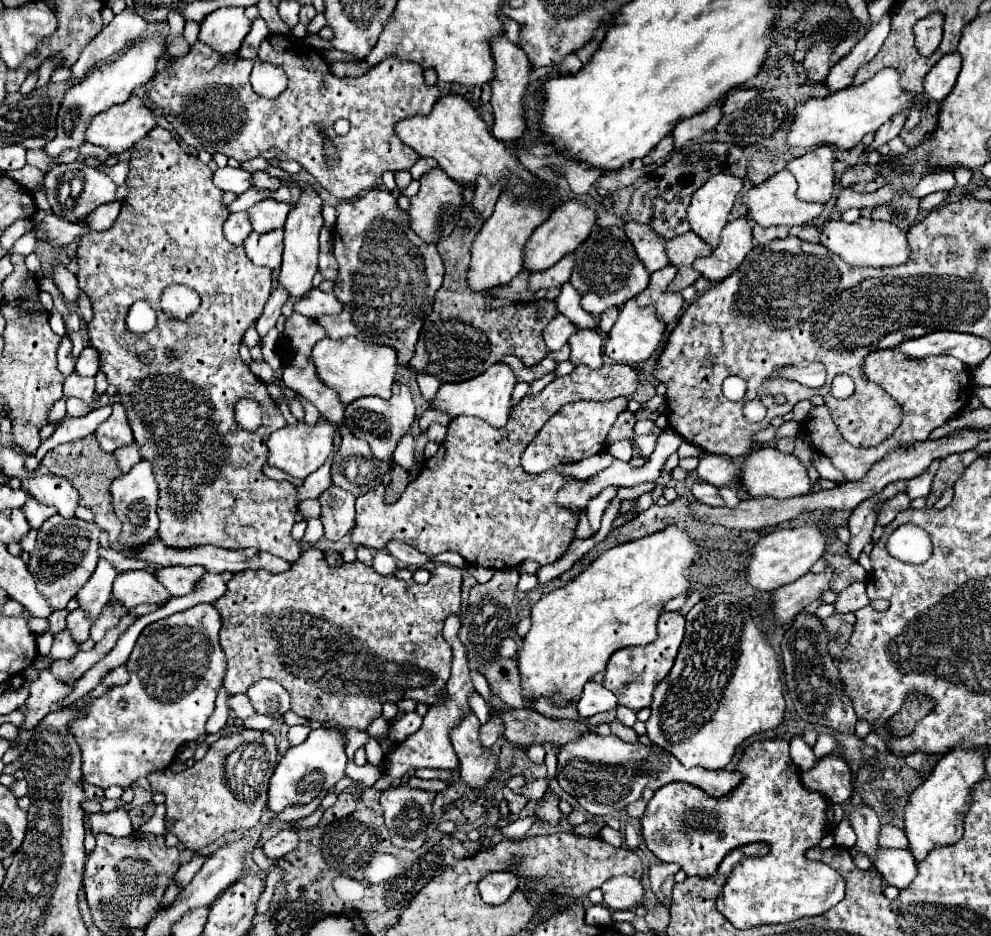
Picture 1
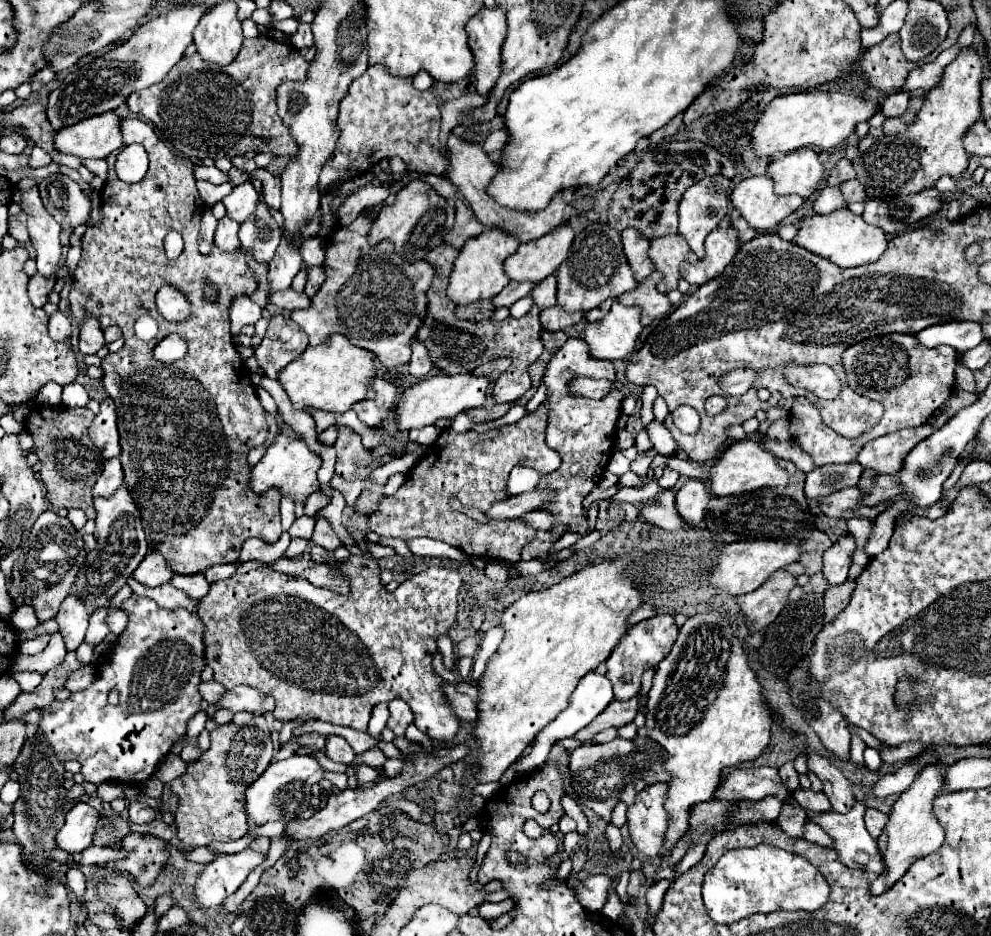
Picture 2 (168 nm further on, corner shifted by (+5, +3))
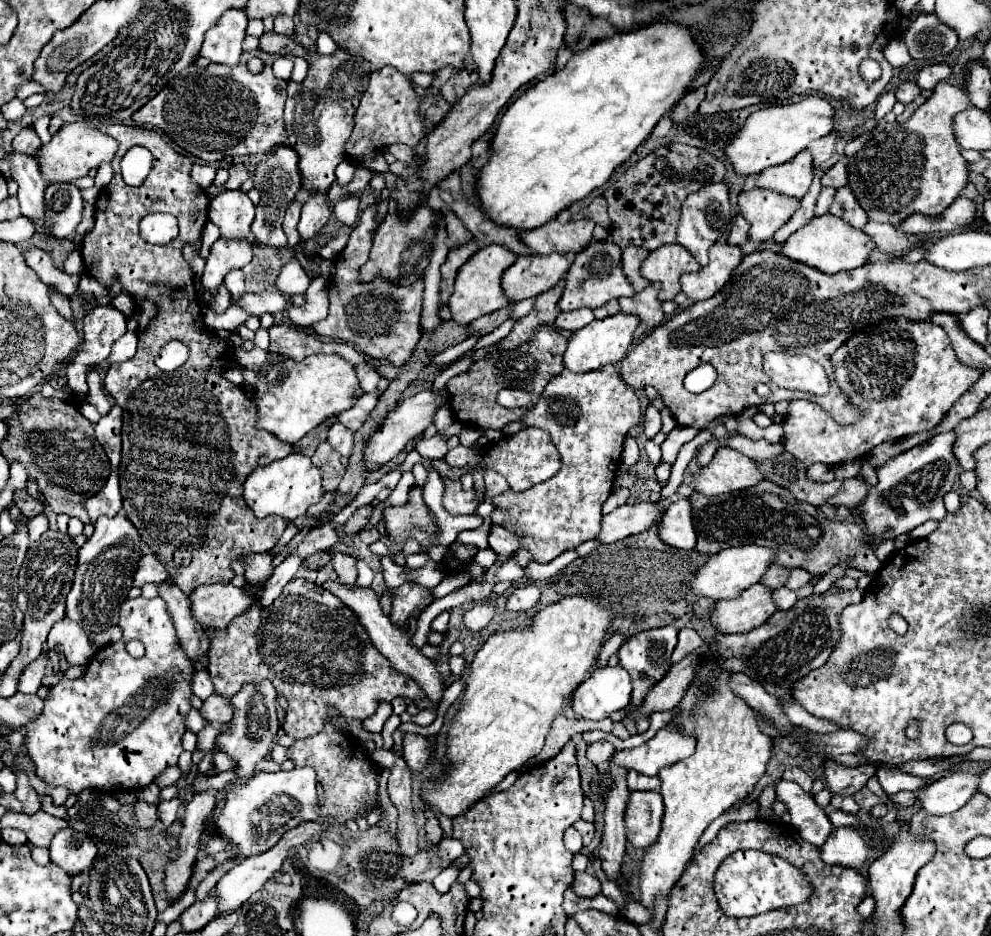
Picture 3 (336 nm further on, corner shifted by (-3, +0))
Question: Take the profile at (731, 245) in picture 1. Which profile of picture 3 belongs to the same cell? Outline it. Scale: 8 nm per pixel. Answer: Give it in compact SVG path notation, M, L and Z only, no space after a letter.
M718 242L718 244L710 246L708 256L710 256L708 266L704 266L700 272L684 274L680 278L682 292L694 302L712 298L728 282L732 270L742 260L740 248L730 246L726 242Z

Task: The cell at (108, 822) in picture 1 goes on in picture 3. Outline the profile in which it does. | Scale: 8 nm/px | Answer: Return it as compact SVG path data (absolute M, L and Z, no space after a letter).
M62 828L50 842L50 860L72 878L92 866L92 840L78 836L72 828Z

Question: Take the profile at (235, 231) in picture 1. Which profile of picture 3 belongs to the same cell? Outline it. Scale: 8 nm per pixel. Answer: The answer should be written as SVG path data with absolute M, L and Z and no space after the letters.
M216 240L212 244L210 256L206 258L206 268L202 274L202 286L214 296L218 288L224 282L224 276L230 270L242 268L252 260L252 248L248 242L238 242L238 240Z

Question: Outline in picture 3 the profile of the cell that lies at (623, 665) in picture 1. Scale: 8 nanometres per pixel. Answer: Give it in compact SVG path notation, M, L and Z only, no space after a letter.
M664 626L664 628L652 628L652 630L646 630L646 632L640 632L640 634L628 638L620 646L618 658L620 658L620 666L626 668L630 678L632 678L632 704L634 706L642 706L646 694L670 670L670 666L672 666L670 656L672 656L672 650L676 646L676 640L678 640L678 628Z

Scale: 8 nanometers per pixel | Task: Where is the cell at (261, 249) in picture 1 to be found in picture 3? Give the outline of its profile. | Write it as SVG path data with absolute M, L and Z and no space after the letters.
M286 144L278 146L268 158L260 160L254 166L252 180L254 180L254 188L260 192L260 204L256 206L256 218L252 222L252 232L256 240L260 242L260 246L282 248L286 244L286 234L282 230L284 212L290 206L290 202L296 198L298 190L302 188L302 176L298 170L298 154Z

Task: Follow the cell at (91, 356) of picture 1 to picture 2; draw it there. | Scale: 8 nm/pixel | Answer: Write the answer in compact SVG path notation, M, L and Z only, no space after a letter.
M96 319L82 323L80 327L80 353L96 355L104 347L104 335Z

